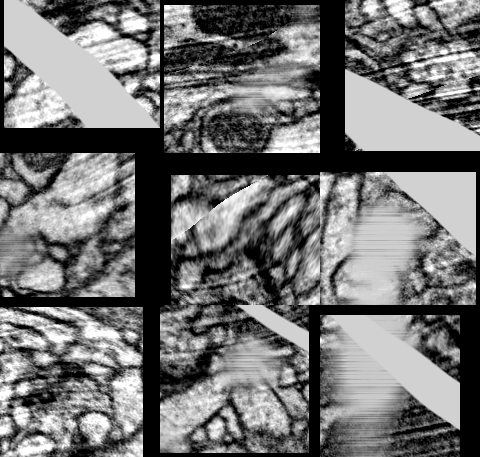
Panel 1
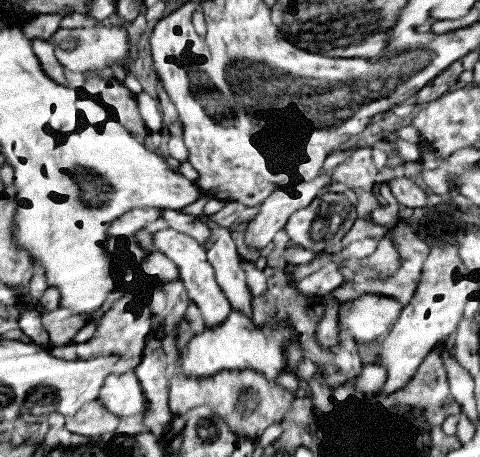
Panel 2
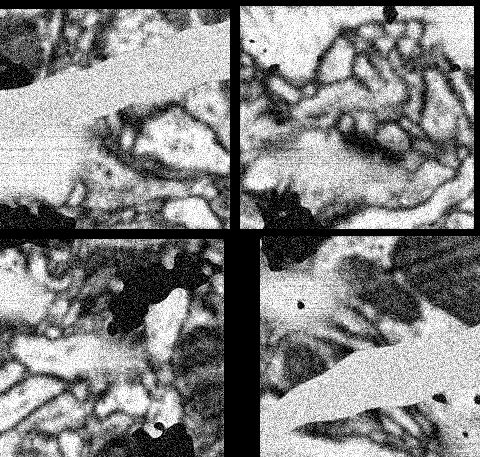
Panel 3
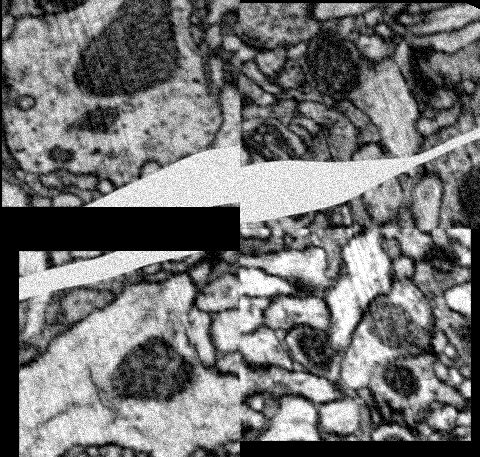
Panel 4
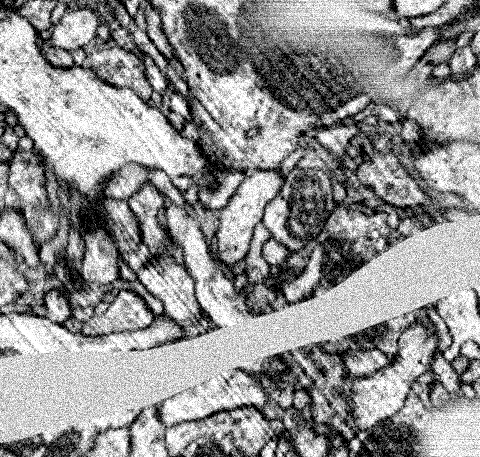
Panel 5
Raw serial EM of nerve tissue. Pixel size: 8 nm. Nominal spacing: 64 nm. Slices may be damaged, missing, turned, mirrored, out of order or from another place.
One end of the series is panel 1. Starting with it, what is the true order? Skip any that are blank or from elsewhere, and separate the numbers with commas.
1, 3, 5, 2, 4

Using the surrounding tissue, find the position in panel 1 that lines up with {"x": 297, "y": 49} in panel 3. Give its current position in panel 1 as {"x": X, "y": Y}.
{"x": 103, "y": 199}

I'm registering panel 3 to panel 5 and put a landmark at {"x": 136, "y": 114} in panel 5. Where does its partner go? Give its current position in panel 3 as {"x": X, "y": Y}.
{"x": 372, "y": 456}

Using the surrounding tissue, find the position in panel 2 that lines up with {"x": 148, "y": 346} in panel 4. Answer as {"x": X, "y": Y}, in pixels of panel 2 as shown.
{"x": 109, "y": 178}

